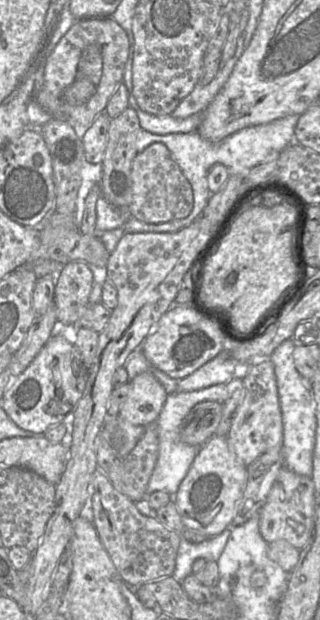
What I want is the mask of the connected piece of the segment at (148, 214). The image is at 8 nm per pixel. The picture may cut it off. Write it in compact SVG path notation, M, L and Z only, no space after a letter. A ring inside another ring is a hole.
M153 143L139 152L132 162L132 201L129 216L149 224L166 223L186 218L194 205L190 182L162 143Z

